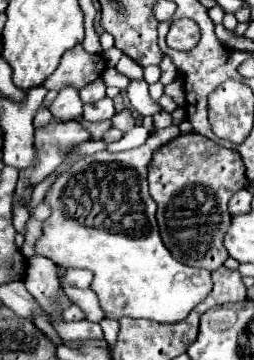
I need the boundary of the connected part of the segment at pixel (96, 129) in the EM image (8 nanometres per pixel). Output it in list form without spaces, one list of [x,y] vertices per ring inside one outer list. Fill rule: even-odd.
[[[79,119],[79,123],[85,123],[85,127],[89,129],[89,133],[91,133],[91,139],[99,139],[105,131],[109,131],[109,127],[113,125],[111,121],[101,121],[101,123],[89,123],[89,121],[83,121],[83,119]]]

